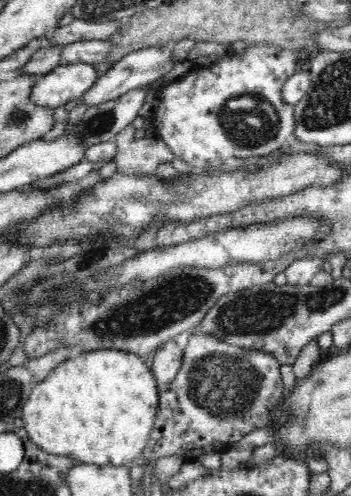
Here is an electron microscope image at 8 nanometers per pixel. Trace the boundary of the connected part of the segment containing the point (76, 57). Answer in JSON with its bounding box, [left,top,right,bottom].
[61,40,112,65]

